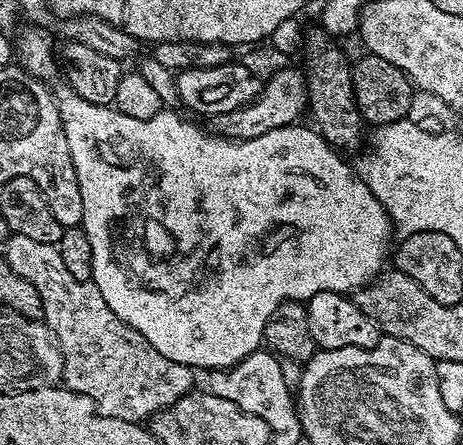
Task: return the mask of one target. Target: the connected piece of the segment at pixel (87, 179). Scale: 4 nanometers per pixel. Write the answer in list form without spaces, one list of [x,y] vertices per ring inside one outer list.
[[[60,85],[54,88],[55,104],[59,110],[61,117],[61,125],[65,129],[65,141],[69,141],[69,157],[73,157],[73,169],[77,173],[77,185],[81,189],[81,205],[83,206],[83,222],[81,224],[83,232],[89,237],[89,245],[93,245],[93,273],[91,274],[91,282],[95,288],[101,293],[101,297],[105,297],[105,305],[109,305],[109,309],[113,309],[113,313],[117,313],[117,317],[121,317],[121,321],[125,321],[133,329],[137,329],[137,333],[141,333],[141,337],[145,337],[145,341],[149,341],[149,345],[153,345],[153,349],[157,349],[157,353],[169,357],[169,361],[177,361],[181,365],[192,369],[206,369],[207,371],[218,371],[225,367],[237,365],[245,357],[249,357],[249,353],[260,350],[261,344],[264,342],[263,334],[265,333],[265,325],[273,317],[273,313],[281,306],[282,303],[288,301],[306,301],[312,299],[317,293],[322,291],[338,291],[340,293],[354,293],[360,290],[365,284],[370,283],[384,270],[385,264],[389,259],[389,247],[387,251],[387,242],[393,236],[393,228],[391,219],[385,213],[385,209],[377,201],[377,197],[373,197],[373,193],[365,185],[365,181],[360,179],[356,168],[351,167],[342,159],[340,152],[332,147],[330,143],[323,140],[322,135],[310,126],[292,125],[290,127],[282,127],[281,129],[272,129],[270,133],[265,133],[265,137],[253,137],[249,141],[237,141],[236,139],[222,139],[221,136],[212,133],[210,130],[198,127],[195,123],[190,123],[187,119],[182,119],[175,109],[164,109],[159,112],[157,121],[148,121],[142,123],[137,121],[137,117],[125,117],[125,113],[116,111],[114,106],[98,107],[93,105],[93,101],[85,101],[85,97],[77,97],[77,93],[73,93],[73,89],[66,85]]]

